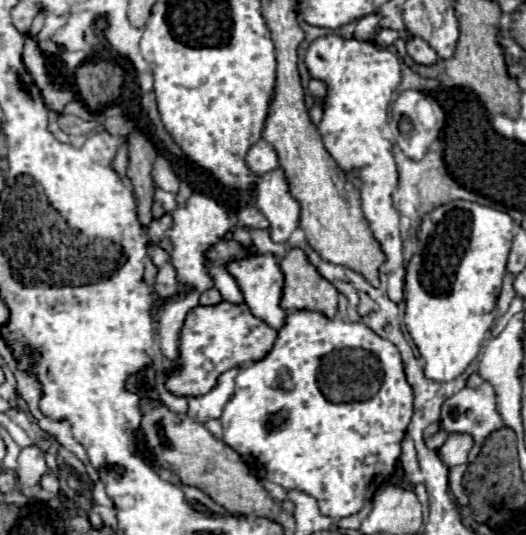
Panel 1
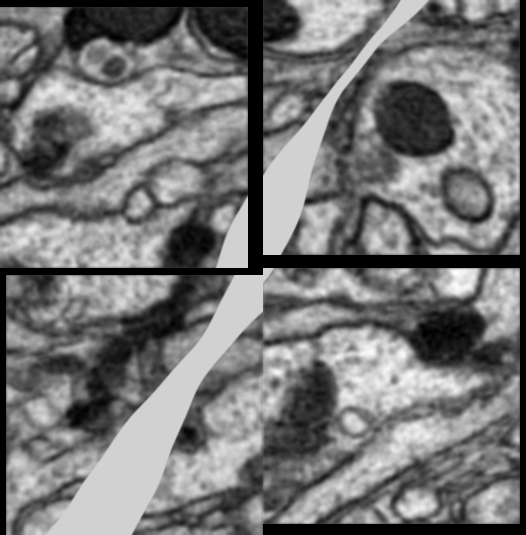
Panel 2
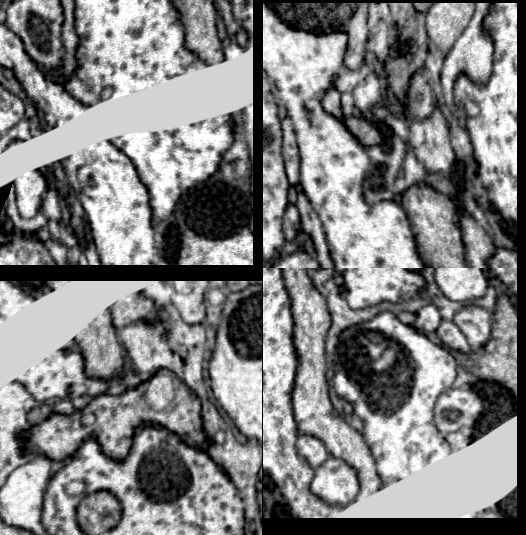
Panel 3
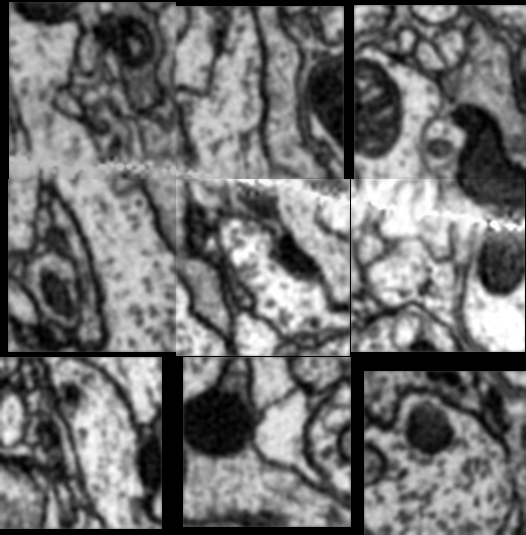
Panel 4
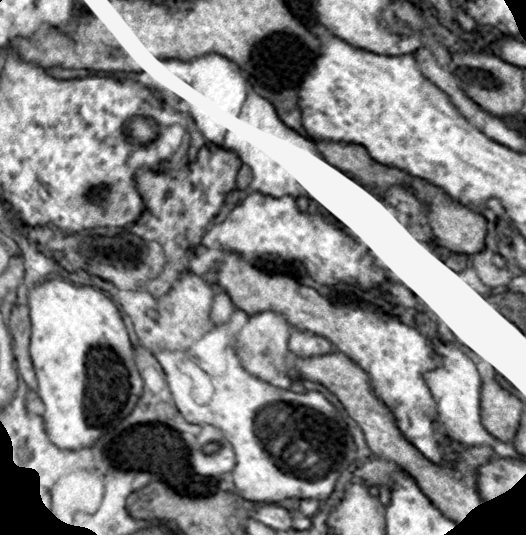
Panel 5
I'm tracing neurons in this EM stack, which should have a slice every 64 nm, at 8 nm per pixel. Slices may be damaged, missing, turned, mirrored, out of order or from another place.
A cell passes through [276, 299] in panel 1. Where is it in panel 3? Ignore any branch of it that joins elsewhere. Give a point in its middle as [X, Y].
[48, 373]

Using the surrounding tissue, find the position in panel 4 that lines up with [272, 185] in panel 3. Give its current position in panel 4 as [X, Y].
[23, 180]

